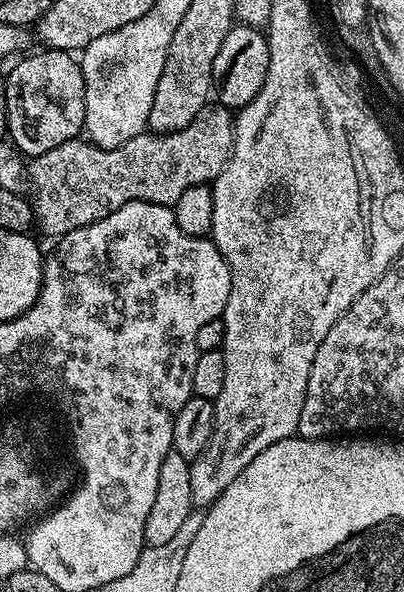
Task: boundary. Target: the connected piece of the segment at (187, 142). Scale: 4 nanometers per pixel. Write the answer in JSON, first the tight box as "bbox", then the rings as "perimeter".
{"bbox":[26,104,233,240],"perimeter":[[[209,104],[186,128],[169,134],[145,132],[113,150],[103,150],[87,140],[73,140],[35,155],[26,166],[35,229],[59,240],[74,228],[118,212],[122,204],[153,202],[175,206],[186,188],[210,184],[222,172],[232,154],[233,125],[233,111]]]}

